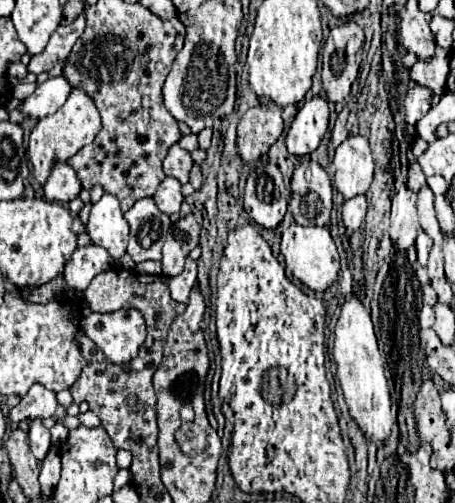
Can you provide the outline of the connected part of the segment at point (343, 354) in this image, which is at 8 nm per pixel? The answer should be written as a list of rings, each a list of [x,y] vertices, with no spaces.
[[[351,295],[341,305],[341,315],[335,325],[335,343],[333,343],[333,357],[337,363],[337,379],[345,393],[351,417],[363,429],[367,441],[375,443],[377,447],[389,437],[393,427],[391,417],[391,389],[385,379],[383,361],[377,349],[377,337],[373,331],[371,315],[363,301],[357,295]]]

